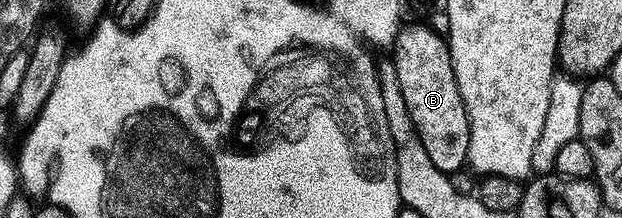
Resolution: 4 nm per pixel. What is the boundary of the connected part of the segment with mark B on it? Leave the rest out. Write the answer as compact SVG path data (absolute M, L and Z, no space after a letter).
M413 24L410 28L409 25L402 27L395 46L397 81L399 86L403 86L407 110L411 110L411 118L431 162L446 174L464 169L469 163L471 126L463 94L459 94L459 82L455 78L455 66L446 37L421 24Z

